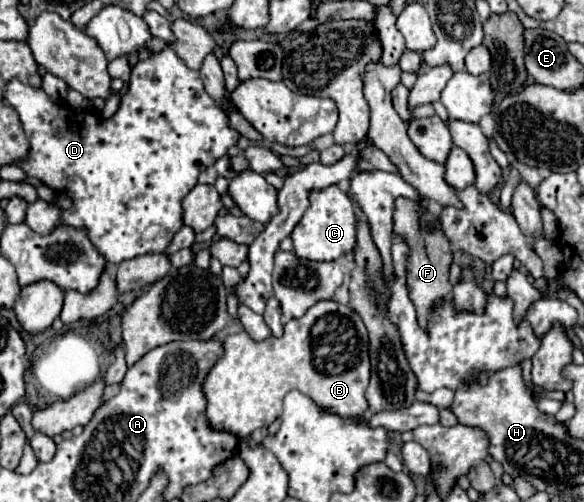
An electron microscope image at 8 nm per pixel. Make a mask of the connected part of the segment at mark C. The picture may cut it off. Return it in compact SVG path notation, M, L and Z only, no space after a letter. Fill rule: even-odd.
M328 186L310 192L310 206L290 234L294 254L306 260L336 260L356 246L356 212L350 198L338 188Z

